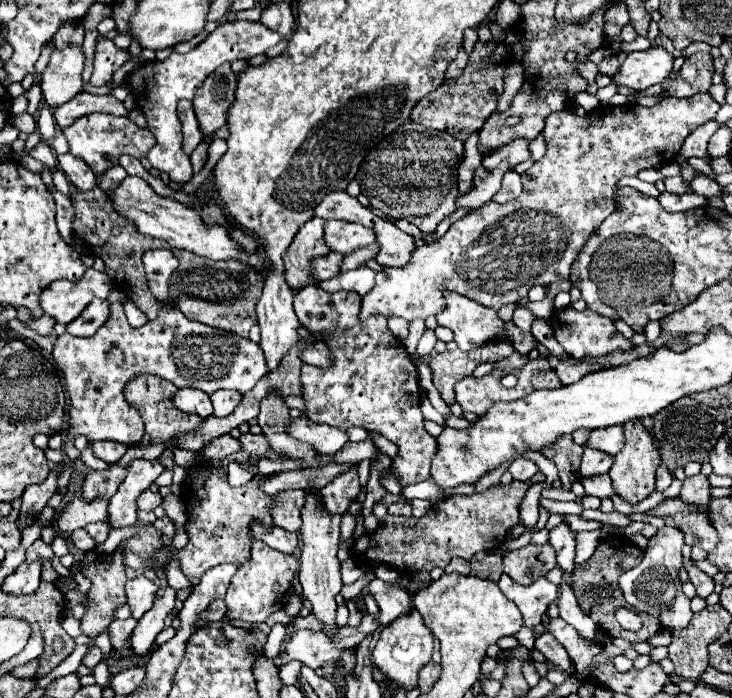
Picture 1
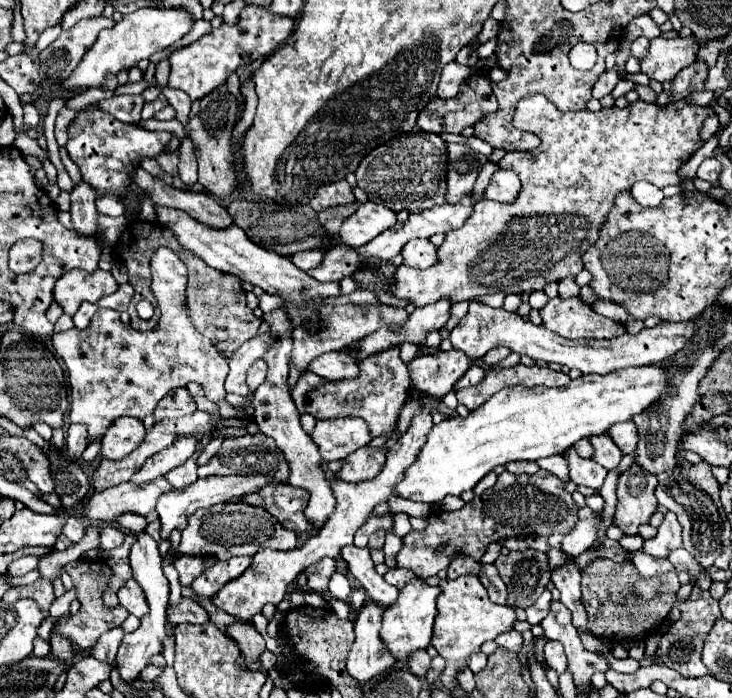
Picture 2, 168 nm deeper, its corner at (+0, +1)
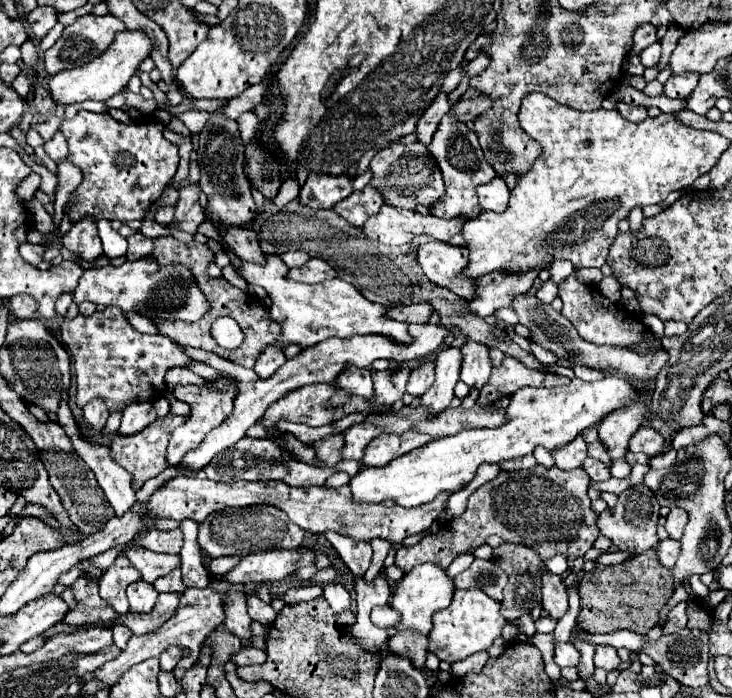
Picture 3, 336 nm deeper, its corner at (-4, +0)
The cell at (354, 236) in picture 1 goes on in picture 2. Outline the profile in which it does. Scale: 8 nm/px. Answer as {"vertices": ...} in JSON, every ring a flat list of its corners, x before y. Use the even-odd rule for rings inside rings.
{"vertices":[[367,201,349,219,345,219,339,237,347,245,361,247,371,239,375,239,377,235,381,235,383,231,387,231,389,227,393,227,395,223,397,223,397,213,393,209,381,203]]}

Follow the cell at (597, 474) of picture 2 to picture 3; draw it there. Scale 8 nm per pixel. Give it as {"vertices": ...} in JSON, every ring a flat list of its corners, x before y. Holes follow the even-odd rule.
{"vertices":[[577,436,577,440,573,440,573,442,565,444,563,448,555,450,553,458,555,458,557,468,561,468,565,472,583,468,583,460,587,458,587,444,581,436]]}

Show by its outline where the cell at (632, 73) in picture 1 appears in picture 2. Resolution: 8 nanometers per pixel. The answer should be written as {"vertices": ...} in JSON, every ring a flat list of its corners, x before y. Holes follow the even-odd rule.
{"vertices":[[693,35,687,39,657,37,651,41,651,49,647,57,641,61,641,71,661,83,671,81,683,67,699,59,697,53,701,47,705,47,705,43,707,41,697,41]]}

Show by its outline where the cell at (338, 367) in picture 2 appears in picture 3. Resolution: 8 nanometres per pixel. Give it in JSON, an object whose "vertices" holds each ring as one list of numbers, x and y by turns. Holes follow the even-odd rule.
{"vertices":[[345,368,345,372,341,372,341,376,337,376,335,384,351,394,359,394,359,396,373,394,373,382,371,382,369,368]]}

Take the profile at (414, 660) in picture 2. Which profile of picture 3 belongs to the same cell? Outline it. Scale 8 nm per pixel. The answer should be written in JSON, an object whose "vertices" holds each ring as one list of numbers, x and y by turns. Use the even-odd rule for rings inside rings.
{"vertices":[[397,632,389,638,389,648,397,656,405,656,415,668,425,668,427,660,427,636,419,632]]}

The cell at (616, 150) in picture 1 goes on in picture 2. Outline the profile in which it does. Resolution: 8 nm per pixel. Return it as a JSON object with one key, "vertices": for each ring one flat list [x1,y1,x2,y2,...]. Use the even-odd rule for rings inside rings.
{"vertices":[[529,95,529,97,523,97,519,103,517,103,517,109,515,109,515,115,513,115,513,125,519,127,521,131,529,131,529,133,535,133,539,135,541,139,541,145,535,147,533,151,527,151,527,153,507,153,501,161,499,161,499,167,501,169,514,171,521,181,521,191,517,195,515,201,511,203,495,203,495,201,479,201,475,207,473,207,473,213,469,215,469,219,463,223,463,227,459,229,453,229,445,235,445,241,443,245,437,249,437,255,439,255,439,263,429,267,429,269,413,269,413,267,407,267,407,265,401,265,397,267,397,283,393,285,393,295,395,297,401,297,401,299,409,299,415,307,425,307,425,305,431,305,435,303,437,299,449,295,453,299,453,303,459,303,459,301,473,301,481,295,487,295,487,293,497,293,497,291,503,291,505,295,509,293,529,293,529,291,537,291,537,289,543,289,547,283,551,281,561,281,569,275,577,275,579,271,583,271,583,261,581,257,587,253,587,249,591,249,597,239,599,239,599,231,601,231,601,225,605,223,607,219,607,213,611,211,613,207,613,201,619,193,623,191,629,191,633,187,635,181,649,181,653,183,655,187,663,189,667,185,679,185,679,177,677,177,677,171,679,167,689,161,689,157,701,149,703,145,703,139,699,137,699,131,703,127,703,121,705,117,711,113,711,107,695,107,695,105,689,105,685,101,677,101,677,103,671,103,667,105,667,109,659,109,657,105,651,105,651,103,645,103,645,101,635,101,629,109,619,109,619,107,611,107,611,109,601,109,597,113,593,111,575,111,575,113,563,113,559,111,545,95]]}

